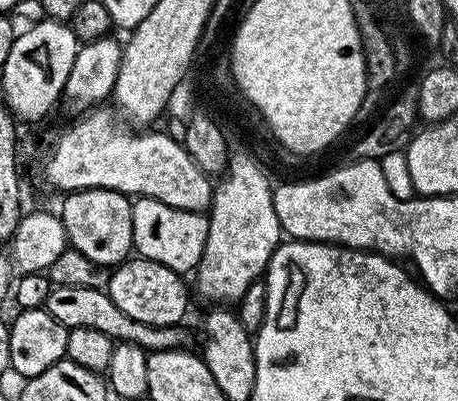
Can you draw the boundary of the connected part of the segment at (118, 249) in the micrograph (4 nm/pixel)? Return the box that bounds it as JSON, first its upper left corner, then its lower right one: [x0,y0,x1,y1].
[58,188,133,268]

